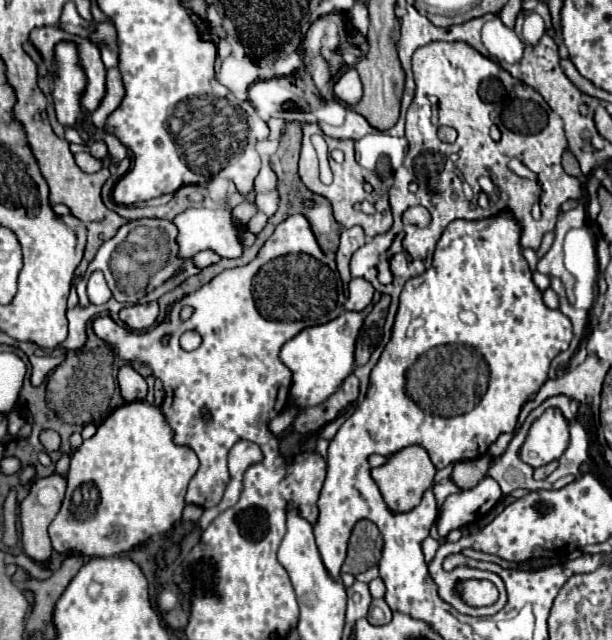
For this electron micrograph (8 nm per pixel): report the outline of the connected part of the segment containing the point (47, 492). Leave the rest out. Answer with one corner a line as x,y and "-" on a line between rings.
51,475
45,479
37,479
31,485
31,493
27,499
21,503
21,525
23,525
23,549
25,553
39,565
47,565
51,555
53,555
53,545
47,533
47,527
55,519
55,515
61,509
65,497
65,479
61,475

